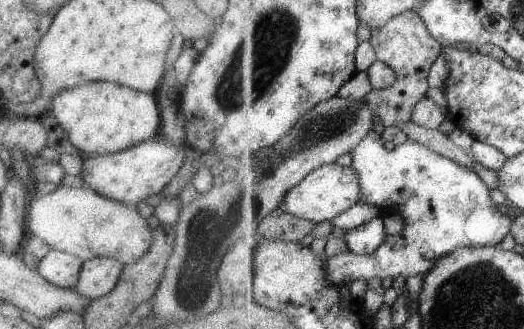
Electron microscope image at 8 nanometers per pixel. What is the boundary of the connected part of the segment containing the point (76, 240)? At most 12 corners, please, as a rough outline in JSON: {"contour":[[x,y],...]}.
{"contour":[[87,186],[27,199],[25,235],[124,265],[151,244],[134,205]]}

